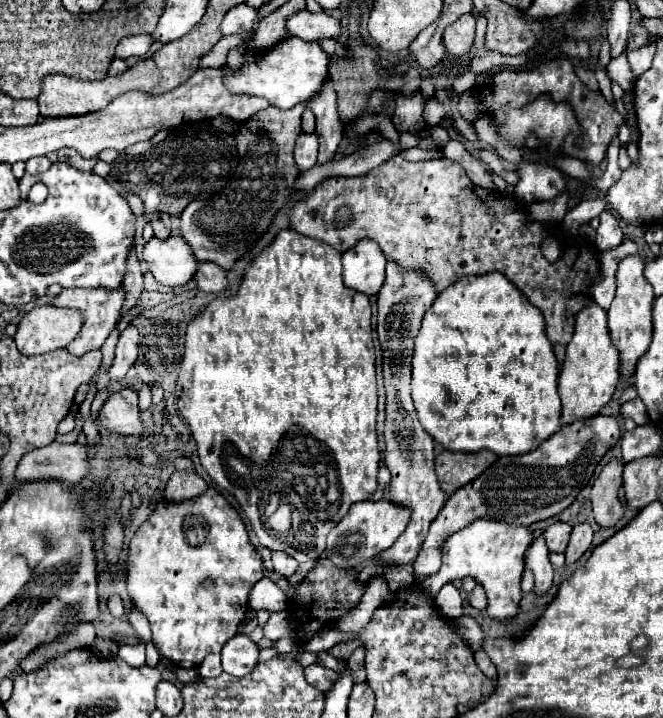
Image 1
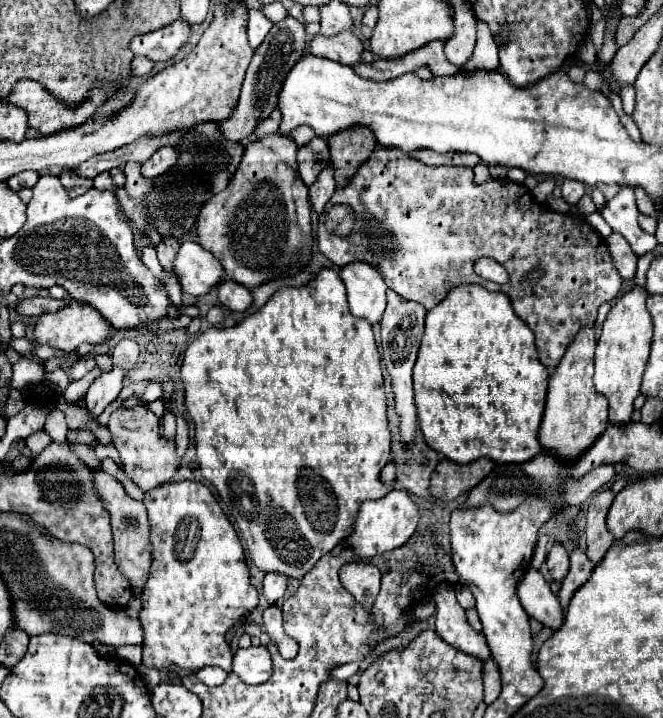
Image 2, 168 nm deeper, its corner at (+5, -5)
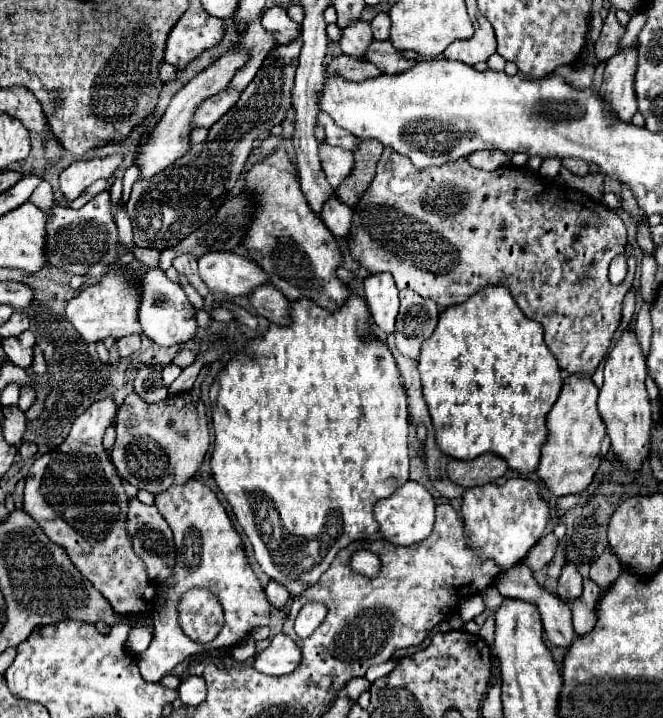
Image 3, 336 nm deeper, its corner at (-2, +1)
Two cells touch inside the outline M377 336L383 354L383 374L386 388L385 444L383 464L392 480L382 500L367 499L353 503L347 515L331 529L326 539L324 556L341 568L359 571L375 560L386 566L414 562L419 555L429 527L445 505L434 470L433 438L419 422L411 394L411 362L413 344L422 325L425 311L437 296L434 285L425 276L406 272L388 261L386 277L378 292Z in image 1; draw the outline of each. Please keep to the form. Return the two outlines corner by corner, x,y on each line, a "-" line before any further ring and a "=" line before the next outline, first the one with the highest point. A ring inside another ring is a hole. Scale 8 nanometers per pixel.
388,261
386,277
381,291
378,292
376,306
378,307
377,336
383,354
383,374
386,388
386,420
385,444
382,453
383,464
387,466
392,480
386,496
392,502
408,506
412,517
405,532
401,534
388,550
377,557
377,562
386,566
405,565
414,562
419,555
429,527
437,514
445,505
446,497
442,493
434,470
435,452
433,438
419,422
417,410
411,394
411,362
413,344
416,334
422,325
425,311
433,305
437,296
434,285
425,276
406,272
=
386,495
376,502
371,499
355,502
341,522
329,532
324,556
337,567
359,571
373,564
379,554
393,546
405,532
411,517
412,510
408,506
392,502

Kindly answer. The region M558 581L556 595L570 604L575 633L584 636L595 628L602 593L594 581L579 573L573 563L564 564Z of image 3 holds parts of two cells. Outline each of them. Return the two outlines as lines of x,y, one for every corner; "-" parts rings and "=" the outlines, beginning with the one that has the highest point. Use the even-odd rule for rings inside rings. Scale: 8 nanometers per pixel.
566,562
558,579
559,585
556,595
558,595
559,599
563,599
565,603
572,603
572,601
575,601
575,598
583,594
584,578
585,576
579,573
576,565
=
587,577
583,582
583,594
570,603
572,622
575,633
584,636
596,625
596,610
602,593
594,581

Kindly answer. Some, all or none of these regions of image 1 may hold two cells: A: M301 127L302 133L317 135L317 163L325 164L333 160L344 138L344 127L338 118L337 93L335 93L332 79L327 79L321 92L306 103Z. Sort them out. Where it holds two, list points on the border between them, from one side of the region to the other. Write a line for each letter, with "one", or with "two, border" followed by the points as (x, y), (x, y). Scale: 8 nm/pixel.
A: two, border (306, 107), (311, 110), (315, 118), (314, 132)

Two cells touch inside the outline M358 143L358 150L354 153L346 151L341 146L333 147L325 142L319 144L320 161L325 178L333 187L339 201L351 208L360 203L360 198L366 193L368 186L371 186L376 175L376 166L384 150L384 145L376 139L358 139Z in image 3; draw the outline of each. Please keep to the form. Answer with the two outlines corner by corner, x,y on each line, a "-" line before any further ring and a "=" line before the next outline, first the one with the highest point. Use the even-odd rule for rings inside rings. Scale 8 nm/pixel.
358,139
358,143
358,150
354,152
355,167
351,175
334,190
339,201
351,208
360,203
360,198
366,193
368,186
371,186
384,150
384,145
376,139
=
320,142
319,155
325,178
336,190
341,182
351,175
355,167
354,153
346,151
341,146
333,147
329,143

